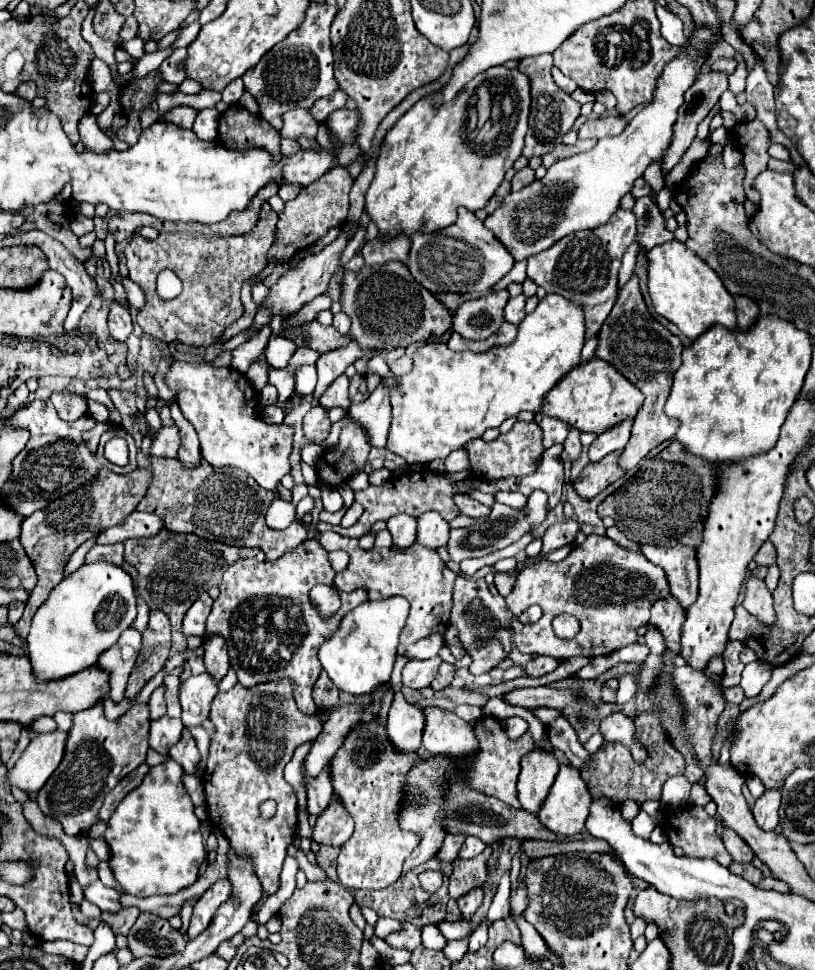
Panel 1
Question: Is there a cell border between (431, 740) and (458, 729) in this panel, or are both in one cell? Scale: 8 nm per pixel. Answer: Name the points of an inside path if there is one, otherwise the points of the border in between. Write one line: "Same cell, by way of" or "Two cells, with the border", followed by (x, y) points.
Same cell, by way of (446, 744)

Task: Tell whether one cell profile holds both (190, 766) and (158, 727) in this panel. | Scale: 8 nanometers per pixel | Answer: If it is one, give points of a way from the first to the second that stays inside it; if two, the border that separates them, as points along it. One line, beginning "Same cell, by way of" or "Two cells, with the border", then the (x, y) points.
Two cells, with the border (169, 755), (169, 749), (174, 744), (176, 744), (176, 742), (180, 741), (180, 736), (182, 735), (184, 729)

